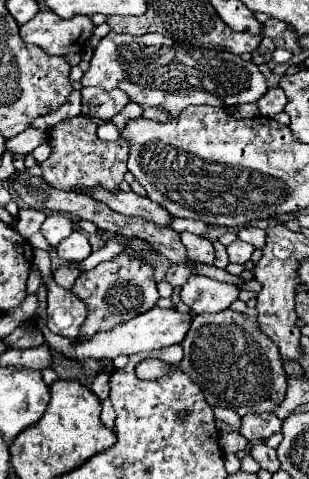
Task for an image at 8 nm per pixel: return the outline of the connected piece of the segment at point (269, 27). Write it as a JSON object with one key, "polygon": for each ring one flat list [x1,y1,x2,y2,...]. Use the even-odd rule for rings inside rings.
{"polygon":[[271,19,268,22,263,23,262,32,264,37,274,38,282,34,288,28,289,25,287,23]]}

